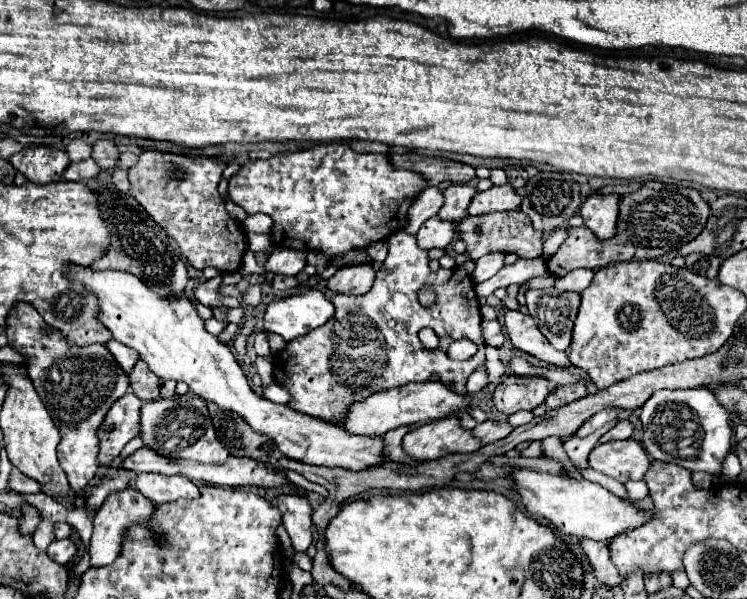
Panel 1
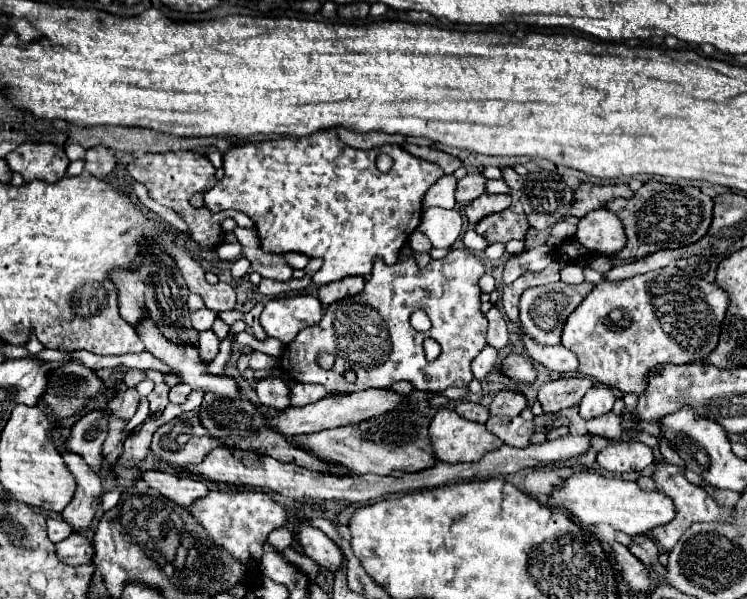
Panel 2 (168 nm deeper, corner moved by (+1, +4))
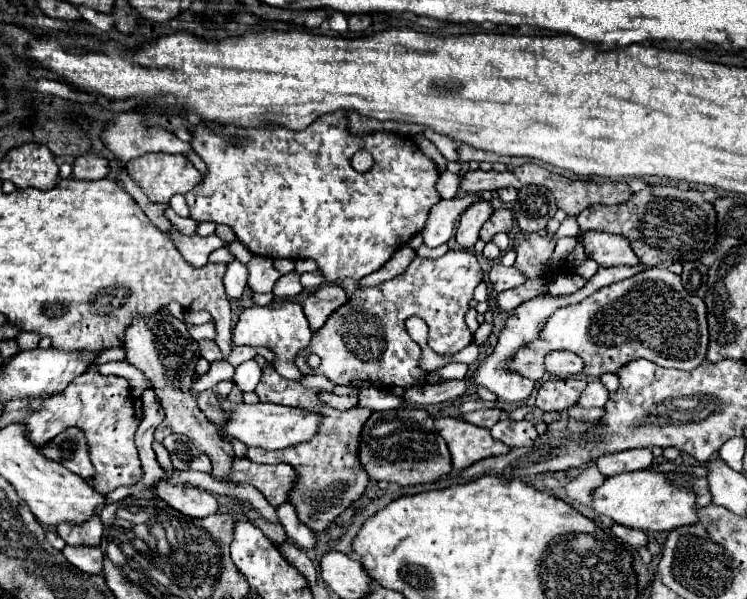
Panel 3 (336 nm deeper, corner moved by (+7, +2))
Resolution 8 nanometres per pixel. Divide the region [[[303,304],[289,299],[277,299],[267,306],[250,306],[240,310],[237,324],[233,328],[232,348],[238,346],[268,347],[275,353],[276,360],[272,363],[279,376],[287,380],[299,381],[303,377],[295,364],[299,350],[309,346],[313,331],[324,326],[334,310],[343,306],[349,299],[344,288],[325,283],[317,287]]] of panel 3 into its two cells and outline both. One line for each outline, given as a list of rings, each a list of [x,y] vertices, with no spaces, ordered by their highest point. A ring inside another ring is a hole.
[[[325,283],[317,287],[301,304],[309,322],[310,329],[316,331],[324,326],[334,310],[343,306],[349,299],[344,288]]]
[[[277,299],[267,306],[250,306],[240,310],[237,324],[233,328],[232,348],[238,346],[259,346],[268,347],[275,353],[276,360],[272,363],[279,376],[287,378],[287,380],[299,381],[303,377],[295,364],[295,357],[299,350],[303,350],[309,346],[313,330],[310,329],[306,315],[304,314],[303,306],[298,302],[289,301],[289,299]]]

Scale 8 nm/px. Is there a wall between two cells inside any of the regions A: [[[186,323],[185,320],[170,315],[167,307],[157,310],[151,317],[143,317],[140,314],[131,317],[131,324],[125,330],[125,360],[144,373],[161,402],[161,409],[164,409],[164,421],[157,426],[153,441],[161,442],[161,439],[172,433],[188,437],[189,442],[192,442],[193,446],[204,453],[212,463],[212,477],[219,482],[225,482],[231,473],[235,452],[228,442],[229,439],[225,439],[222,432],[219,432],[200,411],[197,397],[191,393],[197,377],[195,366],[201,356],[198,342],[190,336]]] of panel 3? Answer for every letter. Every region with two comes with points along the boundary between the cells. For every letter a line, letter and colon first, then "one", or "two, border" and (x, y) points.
A: one

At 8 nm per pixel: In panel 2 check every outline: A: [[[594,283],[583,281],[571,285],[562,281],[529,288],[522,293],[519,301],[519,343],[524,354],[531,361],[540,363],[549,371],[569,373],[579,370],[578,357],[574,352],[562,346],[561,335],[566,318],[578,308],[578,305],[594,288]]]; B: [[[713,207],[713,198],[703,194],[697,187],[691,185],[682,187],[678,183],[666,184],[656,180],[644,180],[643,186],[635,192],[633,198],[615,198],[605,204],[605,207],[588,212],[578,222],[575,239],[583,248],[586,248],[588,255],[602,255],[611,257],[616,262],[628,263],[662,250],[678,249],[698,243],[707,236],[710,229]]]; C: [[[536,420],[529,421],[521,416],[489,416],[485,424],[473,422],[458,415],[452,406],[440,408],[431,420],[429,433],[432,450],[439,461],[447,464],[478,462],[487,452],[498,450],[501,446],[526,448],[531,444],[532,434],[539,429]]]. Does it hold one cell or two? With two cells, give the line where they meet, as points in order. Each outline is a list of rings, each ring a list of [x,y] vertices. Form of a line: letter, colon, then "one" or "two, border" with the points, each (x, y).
A: two, border (520, 332), (541, 344), (561, 343)
B: two, border (605, 206), (621, 221), (626, 236), (625, 245), (612, 257)
C: two, border (485, 424), (485, 427), (497, 435), (505, 444)

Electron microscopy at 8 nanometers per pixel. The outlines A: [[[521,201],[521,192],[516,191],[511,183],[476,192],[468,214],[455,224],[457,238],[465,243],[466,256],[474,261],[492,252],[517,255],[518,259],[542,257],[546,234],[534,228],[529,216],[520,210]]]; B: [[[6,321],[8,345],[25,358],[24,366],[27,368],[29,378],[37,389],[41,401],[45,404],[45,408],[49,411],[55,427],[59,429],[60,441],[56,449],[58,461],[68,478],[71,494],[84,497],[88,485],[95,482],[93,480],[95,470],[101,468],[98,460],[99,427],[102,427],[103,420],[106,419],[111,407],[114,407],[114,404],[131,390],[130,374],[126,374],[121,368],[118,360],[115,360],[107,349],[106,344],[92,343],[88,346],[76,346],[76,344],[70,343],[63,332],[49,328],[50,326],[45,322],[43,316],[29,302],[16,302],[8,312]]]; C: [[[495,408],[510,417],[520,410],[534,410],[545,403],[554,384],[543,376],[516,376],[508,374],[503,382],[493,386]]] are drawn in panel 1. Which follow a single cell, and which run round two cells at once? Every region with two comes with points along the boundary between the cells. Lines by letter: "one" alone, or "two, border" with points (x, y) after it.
A: two, border (519, 208), (490, 213), (468, 213)
B: one
C: one

